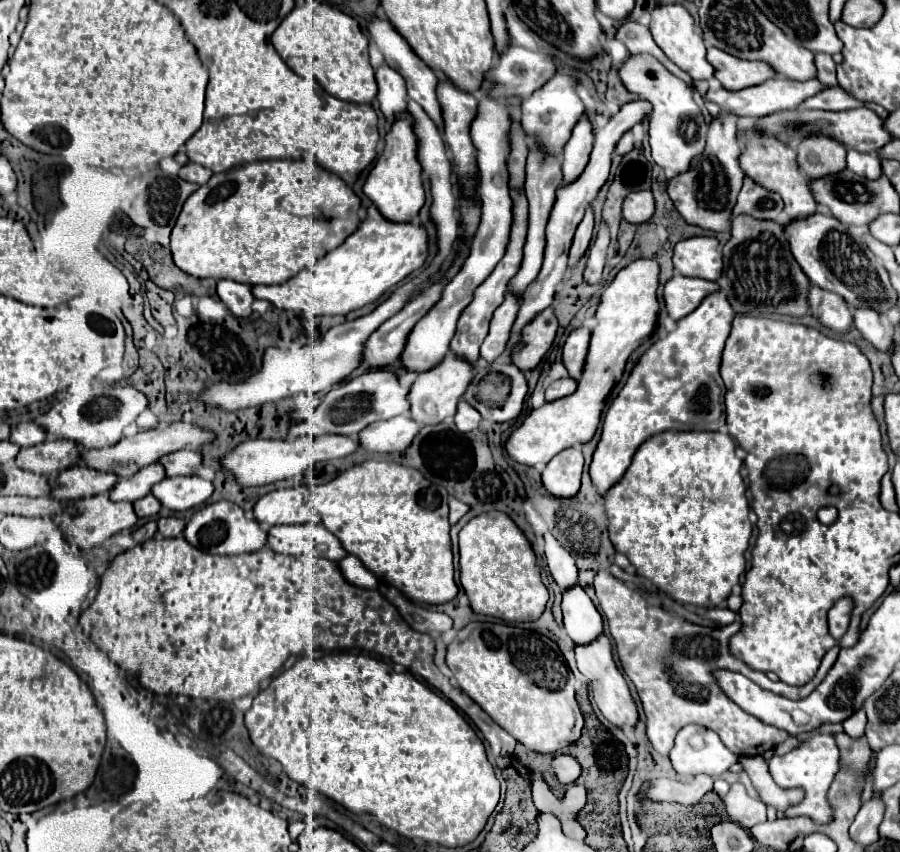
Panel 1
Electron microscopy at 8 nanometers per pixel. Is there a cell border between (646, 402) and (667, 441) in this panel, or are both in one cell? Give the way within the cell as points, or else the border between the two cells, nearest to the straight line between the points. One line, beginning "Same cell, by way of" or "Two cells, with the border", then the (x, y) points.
Two cells, with the border (608, 490), (626, 473), (626, 470), (632, 463), (636, 450), (654, 434), (667, 432), (668, 430), (717, 431), (724, 422)

